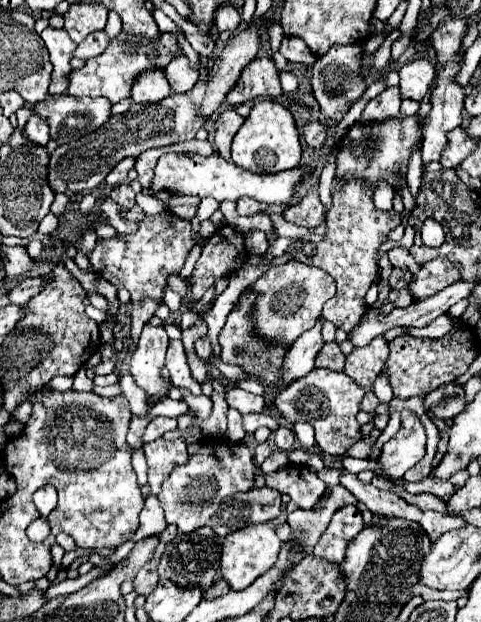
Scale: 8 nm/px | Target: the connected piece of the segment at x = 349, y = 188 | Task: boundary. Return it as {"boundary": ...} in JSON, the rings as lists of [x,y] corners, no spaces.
{"boundary":[[[342,183],[338,193],[332,195],[332,209],[326,215],[328,233],[324,235],[324,241],[318,243],[314,257],[304,257],[298,253],[302,243],[296,243],[288,247],[286,253],[292,255],[292,259],[298,259],[302,263],[316,265],[330,273],[336,281],[336,295],[326,301],[322,317],[326,317],[330,323],[334,323],[338,329],[346,331],[348,335],[360,325],[360,319],[366,315],[366,301],[364,295],[376,281],[376,275],[380,273],[378,267],[378,247],[388,241],[388,233],[402,223],[402,215],[396,211],[382,213],[374,207],[372,195],[360,187],[360,183]]]}

